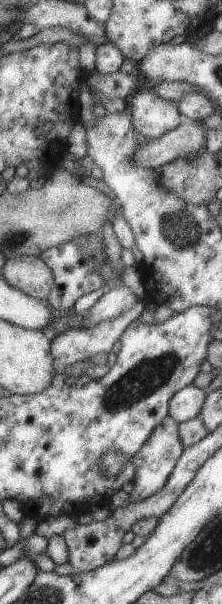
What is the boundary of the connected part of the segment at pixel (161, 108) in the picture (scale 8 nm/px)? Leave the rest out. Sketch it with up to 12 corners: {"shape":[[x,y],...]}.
{"shape":[[151,85],[138,86],[130,100],[134,130],[159,138],[177,127],[172,100]]}

